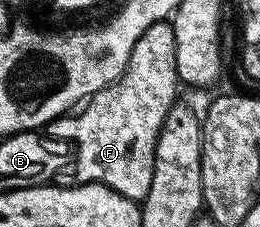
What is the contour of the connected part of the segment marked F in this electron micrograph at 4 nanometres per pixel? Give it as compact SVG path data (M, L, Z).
M170 20L158 21L137 39L123 74L100 93L92 93L82 106L83 113L64 115L51 122L49 132L53 136L75 141L79 148L74 180L80 185L101 184L130 200L143 202L153 183L159 132L165 115L176 104L175 85L179 84L175 26Z

